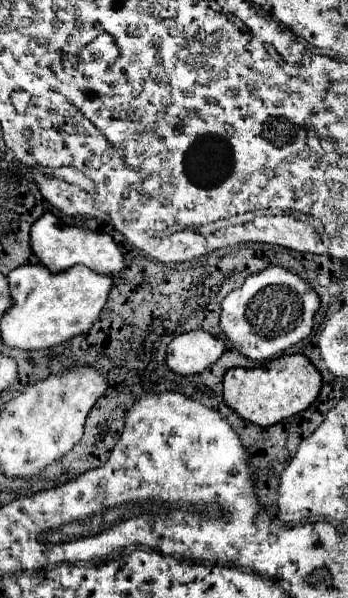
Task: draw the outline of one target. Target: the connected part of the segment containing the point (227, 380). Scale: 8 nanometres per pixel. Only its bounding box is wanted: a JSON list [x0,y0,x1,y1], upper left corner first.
[224,353,322,427]

